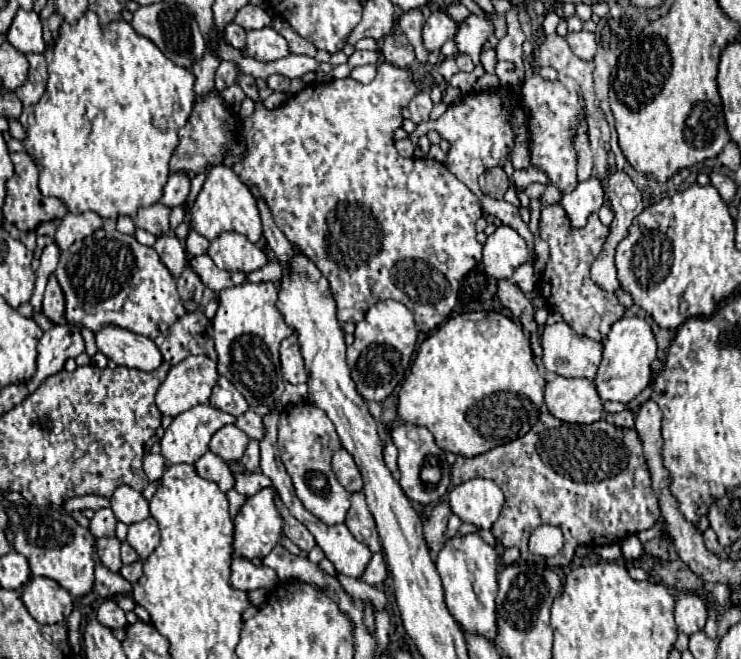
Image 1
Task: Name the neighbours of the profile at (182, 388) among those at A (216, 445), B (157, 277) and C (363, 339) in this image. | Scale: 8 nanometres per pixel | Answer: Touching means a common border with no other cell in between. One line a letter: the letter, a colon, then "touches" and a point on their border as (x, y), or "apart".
A: apart
B: apart
C: apart

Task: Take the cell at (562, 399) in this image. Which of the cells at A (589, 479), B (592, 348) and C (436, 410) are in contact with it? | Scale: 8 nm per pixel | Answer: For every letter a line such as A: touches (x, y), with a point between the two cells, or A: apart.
A: touches (568, 421)
B: touches (575, 377)
C: touches (544, 395)

